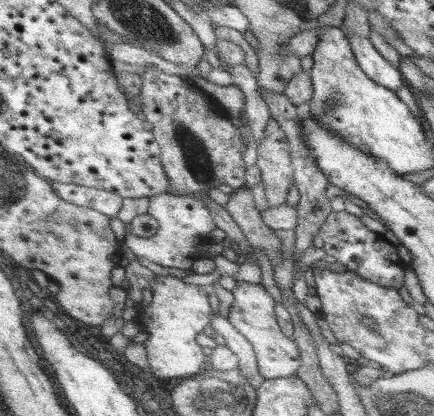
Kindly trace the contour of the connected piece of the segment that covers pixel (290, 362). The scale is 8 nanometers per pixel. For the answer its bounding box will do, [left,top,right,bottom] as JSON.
[227,259,301,380]

